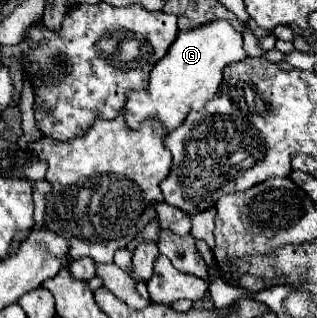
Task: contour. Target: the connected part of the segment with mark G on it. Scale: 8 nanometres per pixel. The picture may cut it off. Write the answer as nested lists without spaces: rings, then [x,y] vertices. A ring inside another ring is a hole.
[[[215,20],[211,24],[179,32],[169,52],[153,66],[149,86],[127,94],[125,118],[129,128],[137,128],[145,118],[157,118],[165,122],[169,130],[175,130],[191,110],[201,110],[217,94],[223,68],[245,58],[247,52],[243,50],[243,36],[229,20]]]

